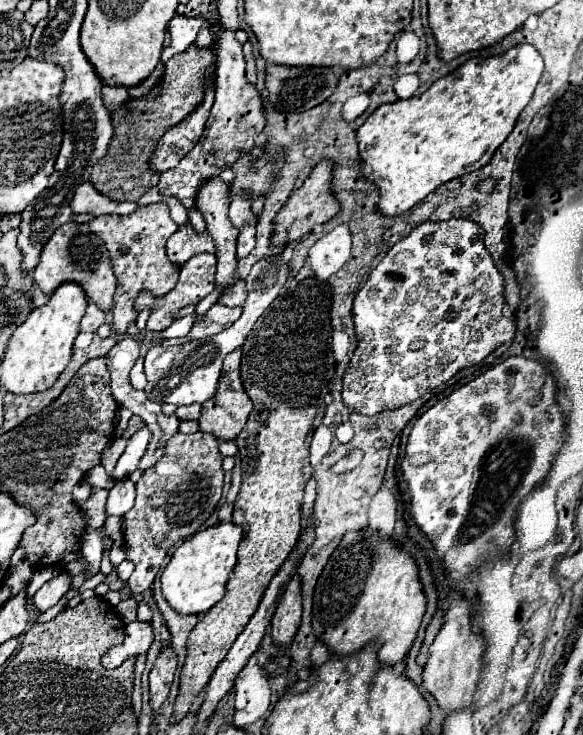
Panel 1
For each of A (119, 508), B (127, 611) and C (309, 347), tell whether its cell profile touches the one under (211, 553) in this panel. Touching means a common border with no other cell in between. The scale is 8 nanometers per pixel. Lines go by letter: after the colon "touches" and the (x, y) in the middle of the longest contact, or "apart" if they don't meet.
A: apart
B: apart
C: touches (233, 568)

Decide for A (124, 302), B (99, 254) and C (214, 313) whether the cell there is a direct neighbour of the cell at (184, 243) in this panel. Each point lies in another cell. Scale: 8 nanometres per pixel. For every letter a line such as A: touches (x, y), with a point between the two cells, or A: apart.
A: touches (165, 249)
B: apart
C: apart

